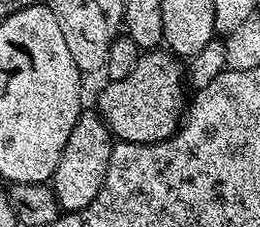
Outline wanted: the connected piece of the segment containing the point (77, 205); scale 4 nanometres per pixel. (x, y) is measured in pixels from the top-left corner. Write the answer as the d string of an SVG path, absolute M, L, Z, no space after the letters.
M84 109L77 124L73 124L73 132L69 132L65 152L61 152L61 160L57 160L55 175L49 183L55 189L60 211L80 210L93 204L97 192L101 192L101 184L105 184L105 172L109 172L112 145L113 135L105 119L94 109Z

